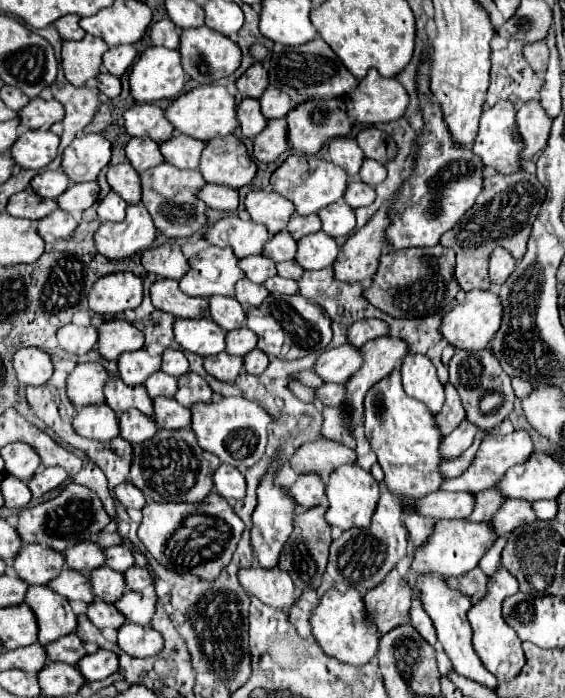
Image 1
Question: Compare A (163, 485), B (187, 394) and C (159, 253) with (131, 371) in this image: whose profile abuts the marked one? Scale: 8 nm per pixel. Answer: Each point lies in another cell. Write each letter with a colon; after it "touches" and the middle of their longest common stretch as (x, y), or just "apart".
A: apart
B: apart
C: apart

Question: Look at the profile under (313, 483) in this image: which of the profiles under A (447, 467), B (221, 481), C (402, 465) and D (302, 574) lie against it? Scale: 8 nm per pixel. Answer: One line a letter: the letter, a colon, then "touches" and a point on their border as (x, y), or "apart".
A: apart
B: apart
C: apart
D: touches (312, 507)

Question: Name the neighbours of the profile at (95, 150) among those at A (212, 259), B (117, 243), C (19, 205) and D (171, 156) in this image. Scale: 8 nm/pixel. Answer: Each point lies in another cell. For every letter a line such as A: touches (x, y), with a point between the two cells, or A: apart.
A: apart
B: apart
C: apart
D: apart

